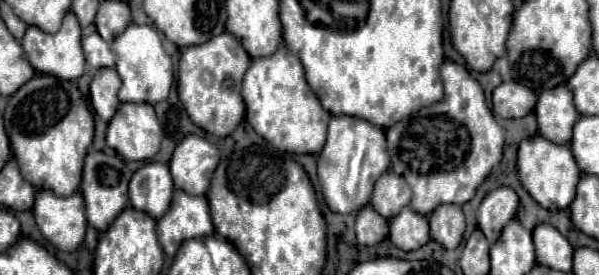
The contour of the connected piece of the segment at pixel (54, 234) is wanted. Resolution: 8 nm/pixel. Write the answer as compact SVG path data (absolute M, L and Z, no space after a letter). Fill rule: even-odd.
M42 189L36 193L32 211L38 229L56 249L76 251L78 245L84 241L88 225L80 191L68 197L58 197L50 189Z

